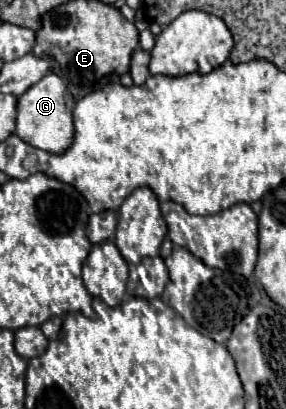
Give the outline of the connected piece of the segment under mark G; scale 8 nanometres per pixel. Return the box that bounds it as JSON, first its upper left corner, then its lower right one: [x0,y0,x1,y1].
[17,73,75,153]

